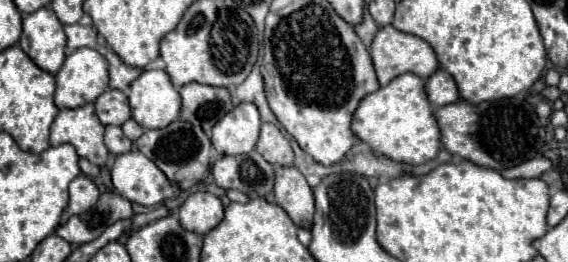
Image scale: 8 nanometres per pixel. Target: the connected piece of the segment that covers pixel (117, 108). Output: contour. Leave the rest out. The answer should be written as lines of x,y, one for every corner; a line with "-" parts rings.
107,89
95,101
95,109
103,125
123,125
127,119
131,119
129,99
123,91
117,91
117,89

